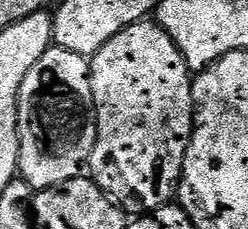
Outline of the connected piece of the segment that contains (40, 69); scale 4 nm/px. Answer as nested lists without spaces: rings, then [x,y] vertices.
[[[50,46],[31,66],[17,95],[17,170],[35,190],[59,186],[82,175],[97,141],[97,121],[93,111],[90,61],[71,50]]]

